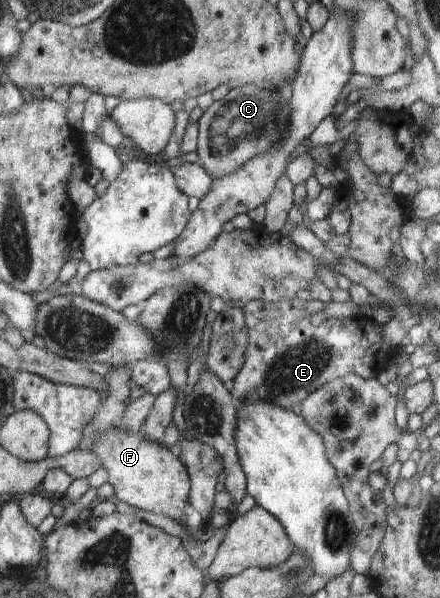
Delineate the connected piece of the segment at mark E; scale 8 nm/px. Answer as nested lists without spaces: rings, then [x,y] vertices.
[[[292,298],[285,302],[270,303],[256,300],[247,303],[242,311],[249,322],[249,343],[244,366],[233,379],[233,390],[230,394],[237,403],[247,398],[261,398],[268,403],[275,403],[283,408],[291,408],[296,402],[304,402],[312,393],[333,379],[355,373],[365,380],[376,379],[388,366],[394,353],[401,347],[393,347],[383,339],[383,327],[367,317],[352,319],[329,319],[315,326],[310,318],[313,313],[321,312],[326,307],[321,301],[303,301]]]

